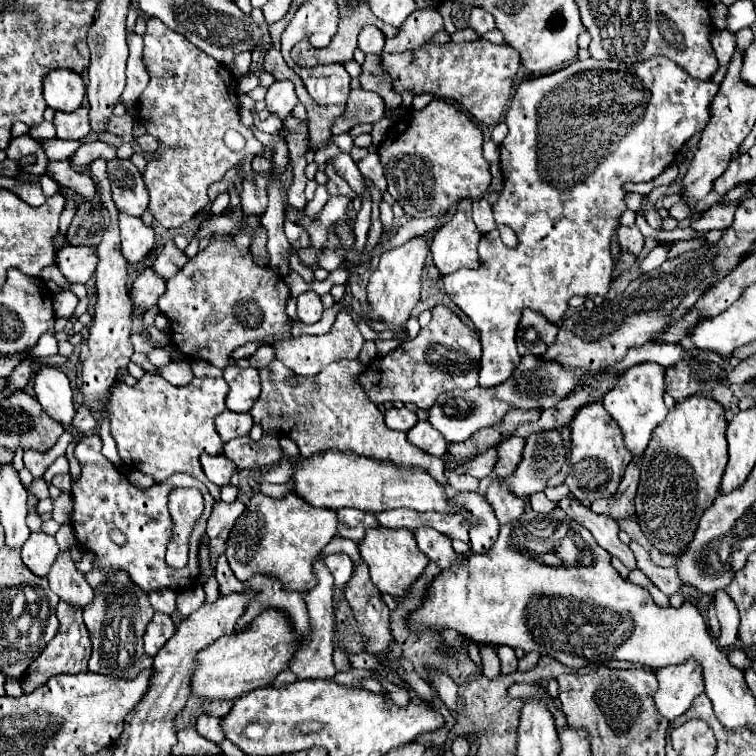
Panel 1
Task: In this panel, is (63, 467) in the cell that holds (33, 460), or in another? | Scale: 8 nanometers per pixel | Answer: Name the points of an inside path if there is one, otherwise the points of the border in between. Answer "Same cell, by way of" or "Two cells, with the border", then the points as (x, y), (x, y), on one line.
Two cells, with the border (43, 475), (49, 468), (49, 466), (58, 457), (65, 455)

